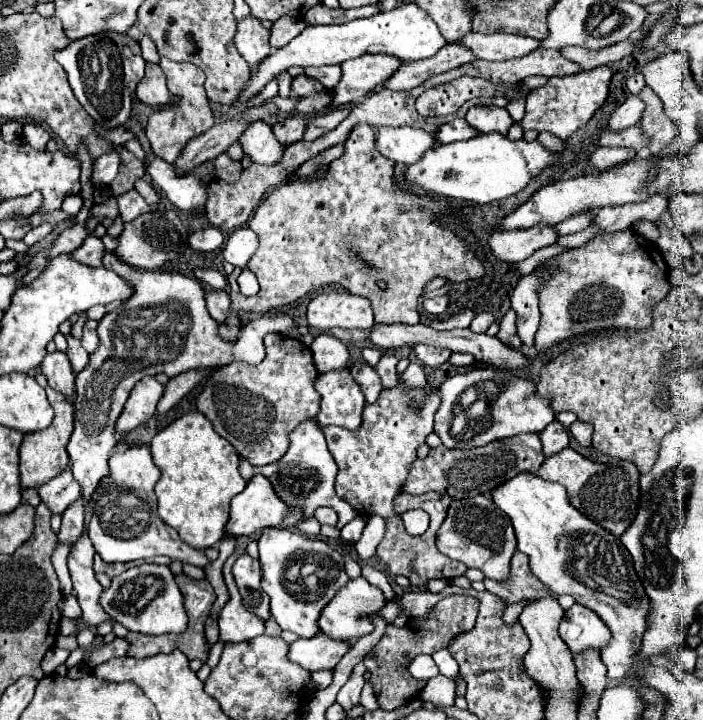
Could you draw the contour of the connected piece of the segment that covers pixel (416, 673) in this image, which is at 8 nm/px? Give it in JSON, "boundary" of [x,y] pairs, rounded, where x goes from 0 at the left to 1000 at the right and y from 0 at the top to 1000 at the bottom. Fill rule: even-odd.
{"boundary":[[[593,911],[593,914],[587,914],[587,922],[585,922],[582,933],[585,933],[587,942],[596,942],[596,944],[610,944],[610,942],[624,936],[624,931],[622,931],[622,925],[619,925],[613,911]]]}

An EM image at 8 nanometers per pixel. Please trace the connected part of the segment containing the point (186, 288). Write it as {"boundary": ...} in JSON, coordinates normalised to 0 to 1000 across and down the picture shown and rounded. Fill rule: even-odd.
{"boundary":[[[149,350],[147,353],[147,369],[166,378],[172,386],[183,389],[192,397],[192,408],[175,419],[166,431],[152,433],[144,447],[141,447],[141,469],[144,469],[144,483],[129,492],[127,506],[118,511],[118,517],[110,519],[110,550],[107,550],[107,597],[98,608],[95,628],[101,636],[101,653],[107,667],[115,675],[118,694],[127,694],[141,669],[155,661],[155,644],[152,639],[161,631],[161,622],[166,617],[164,608],[164,586],[169,575],[175,572],[175,564],[183,553],[183,544],[189,536],[203,525],[203,522],[220,522],[226,517],[238,519],[240,525],[249,525],[260,517],[269,514],[309,514],[314,508],[323,508],[329,503],[351,503],[351,506],[368,506],[377,497],[377,481],[374,469],[383,461],[391,464],[411,464],[417,469],[428,469],[420,464],[420,444],[414,439],[371,439],[363,442],[360,447],[349,450],[340,461],[337,475],[317,475],[309,467],[309,447],[294,436],[294,425],[289,419],[292,400],[280,389],[272,389],[260,381],[240,381],[240,378],[212,378],[212,375],[195,375],[164,358],[164,353]]]}

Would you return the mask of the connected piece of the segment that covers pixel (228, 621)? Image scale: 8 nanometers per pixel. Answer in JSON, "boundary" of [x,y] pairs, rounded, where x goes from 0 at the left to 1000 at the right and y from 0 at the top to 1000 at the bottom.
{"boundary":[[[340,758],[333,765],[316,792],[319,807],[326,817],[326,825],[329,825],[326,836],[317,842],[314,856],[312,856],[312,872],[314,872],[317,892],[349,892],[363,883],[371,883],[377,875],[377,867],[371,864],[371,858],[363,858],[363,853],[357,853],[346,844],[334,806],[329,797],[330,785],[343,769],[349,769],[349,758]]]}

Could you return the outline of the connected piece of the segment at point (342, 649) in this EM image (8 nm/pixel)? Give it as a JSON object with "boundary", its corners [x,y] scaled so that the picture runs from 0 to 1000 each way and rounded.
{"boundary":[[[451,881],[442,889],[422,889],[411,900],[411,911],[437,933],[474,931],[488,908],[499,900],[499,892],[485,892],[459,881]]]}

